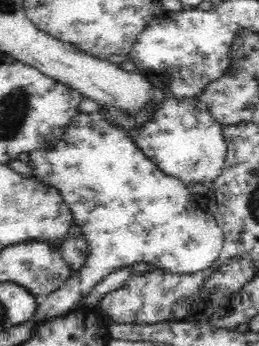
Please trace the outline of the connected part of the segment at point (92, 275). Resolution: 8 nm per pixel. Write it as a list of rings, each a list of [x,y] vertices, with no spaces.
[[[101,110],[90,114],[80,112],[71,120],[70,126],[55,145],[31,151],[29,157],[28,164],[33,170],[33,176],[59,191],[67,207],[71,209],[74,221],[80,225],[87,244],[83,267],[59,289],[37,297],[32,318],[38,323],[84,308],[79,304],[83,297],[91,293],[91,289],[101,283],[103,278],[119,268],[127,268],[133,263],[151,263],[153,268],[169,273],[193,274],[211,267],[219,257],[224,244],[224,233],[207,207],[203,210],[199,196],[193,195],[180,179],[165,175],[135,146],[125,130],[106,121]]]

